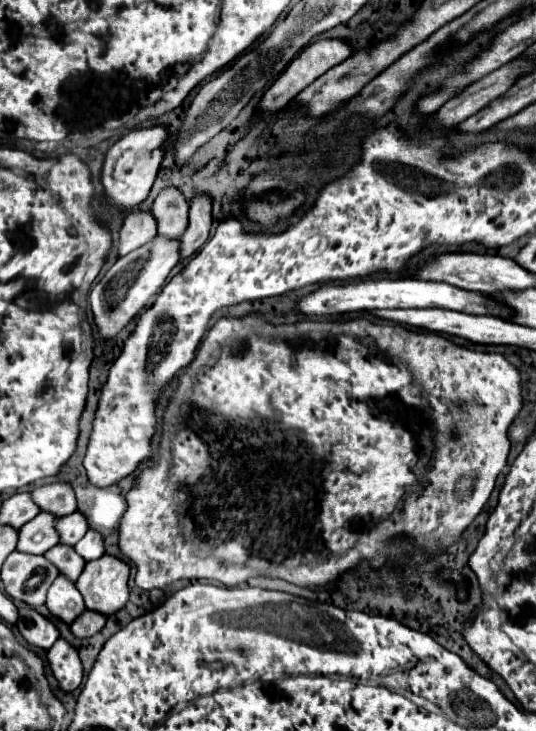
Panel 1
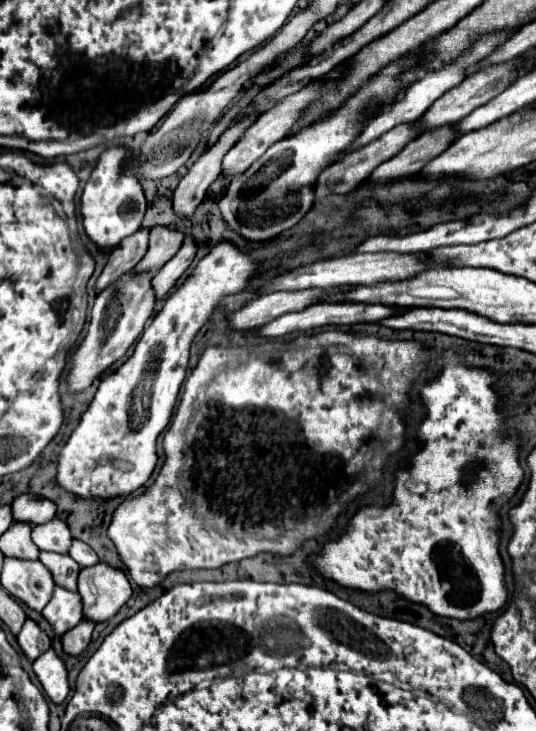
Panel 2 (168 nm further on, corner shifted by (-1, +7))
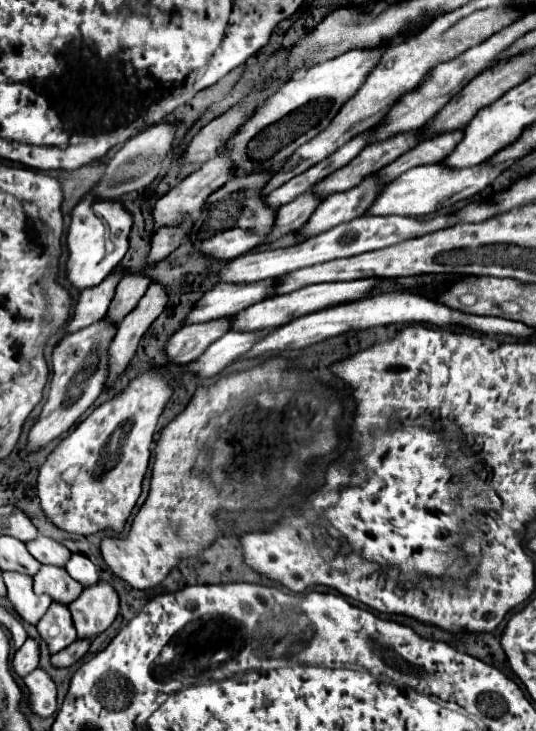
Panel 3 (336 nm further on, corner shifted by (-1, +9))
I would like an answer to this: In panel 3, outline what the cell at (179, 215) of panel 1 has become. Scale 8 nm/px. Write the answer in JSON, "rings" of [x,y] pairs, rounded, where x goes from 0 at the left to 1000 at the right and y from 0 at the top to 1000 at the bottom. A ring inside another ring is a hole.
{"rings":[[[237,373],[226,382],[226,387],[218,390],[218,401],[215,401],[215,406],[207,412],[207,420],[200,425],[203,436],[211,442],[226,442],[233,436],[233,431],[271,404],[278,387],[282,387],[282,379],[274,373]]]}

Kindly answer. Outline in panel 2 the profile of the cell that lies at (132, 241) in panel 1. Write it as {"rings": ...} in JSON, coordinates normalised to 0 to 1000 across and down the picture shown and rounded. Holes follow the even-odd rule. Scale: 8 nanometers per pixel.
{"rings":[[[259,313],[256,321],[244,321],[244,327],[237,327],[237,332],[229,332],[229,338],[218,338],[203,349],[203,357],[200,357],[192,373],[185,376],[181,387],[177,387],[177,401],[181,404],[188,398],[203,395],[237,371],[244,371],[252,365],[252,360],[259,360],[259,354],[267,354],[267,349],[274,346],[274,327],[278,327],[278,316]]]}

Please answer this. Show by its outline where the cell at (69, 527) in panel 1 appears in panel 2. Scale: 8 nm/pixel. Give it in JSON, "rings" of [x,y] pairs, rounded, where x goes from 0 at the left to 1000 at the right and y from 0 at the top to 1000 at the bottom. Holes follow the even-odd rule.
{"rings":[[[95,710],[95,715],[62,721],[58,737],[73,748],[73,754],[125,756],[132,748],[132,732],[125,726],[125,718],[110,715],[110,710]]]}

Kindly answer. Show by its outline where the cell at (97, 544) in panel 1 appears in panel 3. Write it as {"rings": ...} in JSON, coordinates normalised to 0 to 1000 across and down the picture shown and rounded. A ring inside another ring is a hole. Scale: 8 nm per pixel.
{"rings":[[[136,756],[132,765],[125,767],[121,778],[125,778],[125,784],[129,784],[136,792],[144,792],[155,803],[166,803],[166,800],[174,800],[174,798],[185,795],[181,776],[174,773],[174,767],[170,767],[166,762],[159,762],[159,759],[151,759],[151,756]]]}

